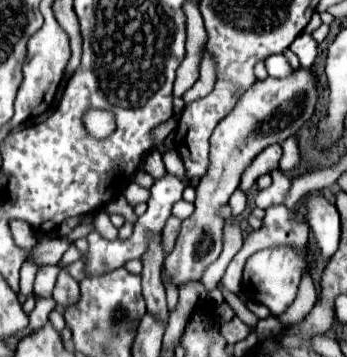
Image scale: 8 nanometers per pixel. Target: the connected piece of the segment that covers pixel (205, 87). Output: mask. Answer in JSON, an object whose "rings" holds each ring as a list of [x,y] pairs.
{"rings":[[[202,50],[202,60],[200,60],[200,76],[196,80],[196,84],[184,94],[184,102],[190,104],[192,100],[198,100],[206,94],[212,92],[214,84],[216,84],[216,72],[214,72],[214,60],[210,56],[208,50]]]}

